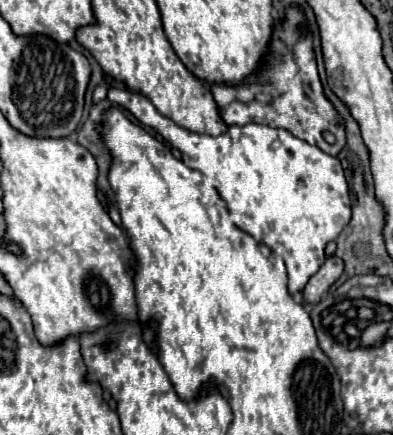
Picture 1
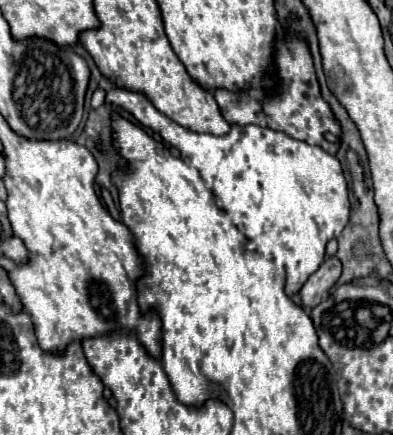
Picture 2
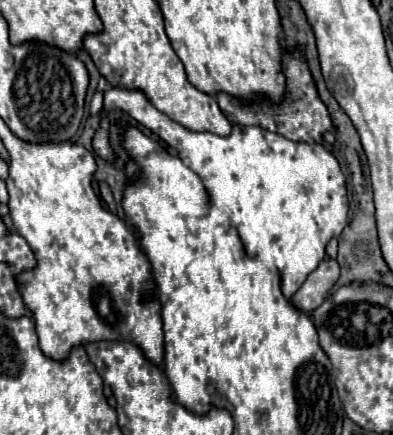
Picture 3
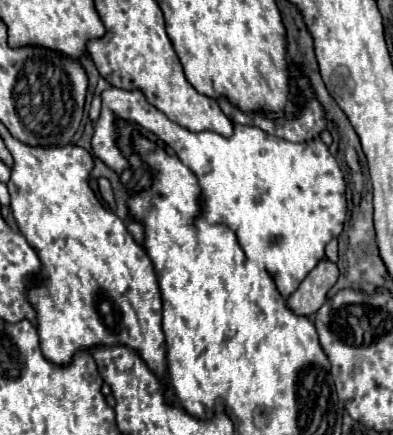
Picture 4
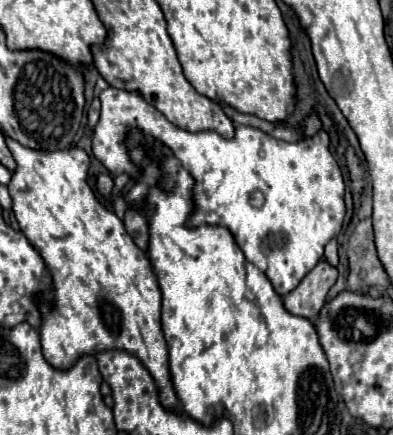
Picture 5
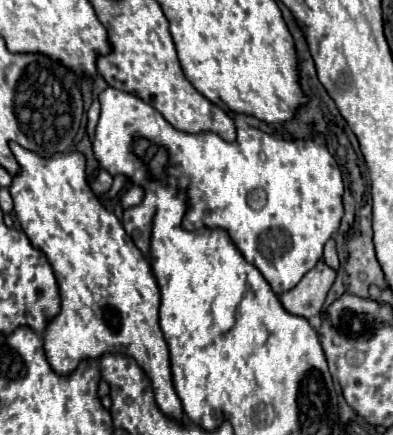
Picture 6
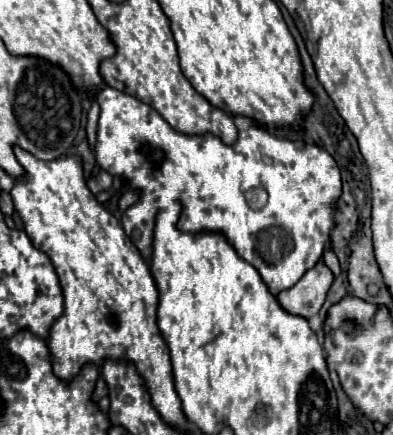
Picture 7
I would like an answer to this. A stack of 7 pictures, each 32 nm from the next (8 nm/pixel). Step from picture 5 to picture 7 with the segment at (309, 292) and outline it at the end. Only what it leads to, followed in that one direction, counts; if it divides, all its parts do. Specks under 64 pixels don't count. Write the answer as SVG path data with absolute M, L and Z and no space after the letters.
M320 260L314 268L310 268L296 286L278 294L280 306L296 316L312 318L320 312L326 294L334 282L332 270Z

